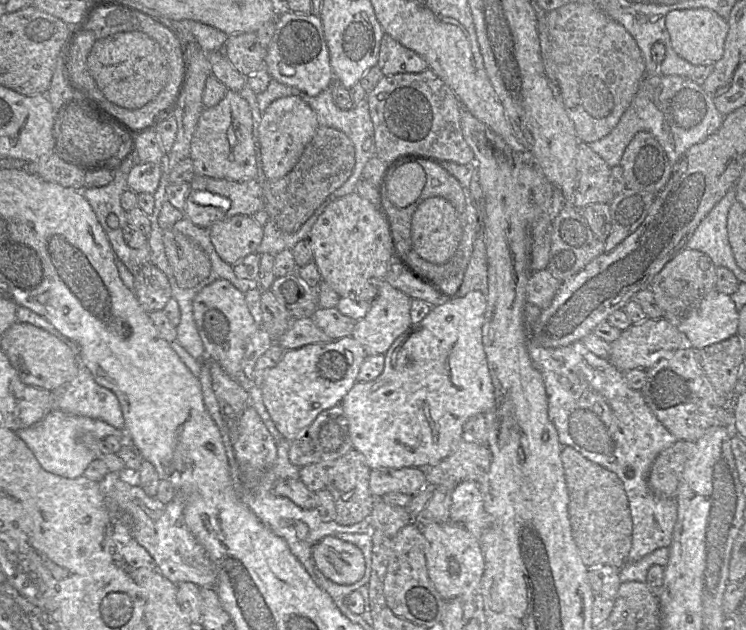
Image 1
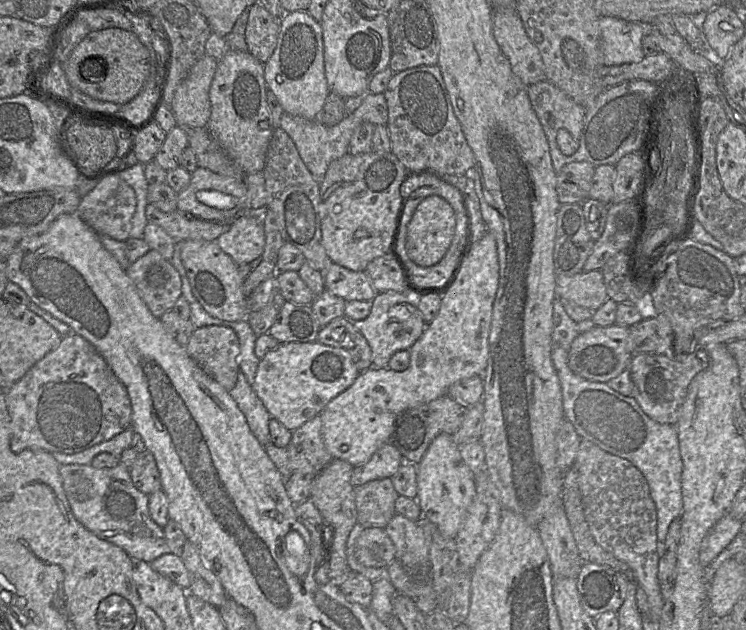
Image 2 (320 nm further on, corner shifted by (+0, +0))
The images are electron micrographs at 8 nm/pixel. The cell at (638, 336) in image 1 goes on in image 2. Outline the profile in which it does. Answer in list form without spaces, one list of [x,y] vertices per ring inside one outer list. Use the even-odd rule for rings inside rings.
[[[613,324],[608,327],[594,326],[579,334],[572,342],[569,355],[569,368],[576,375],[592,381],[607,383],[628,369],[632,355],[629,352],[629,328]]]

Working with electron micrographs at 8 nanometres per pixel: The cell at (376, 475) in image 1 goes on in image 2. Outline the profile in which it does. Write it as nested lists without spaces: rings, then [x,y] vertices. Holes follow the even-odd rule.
[[[384,443],[362,465],[353,467],[351,484],[359,486],[371,480],[391,478],[403,463],[400,452],[389,443]]]

